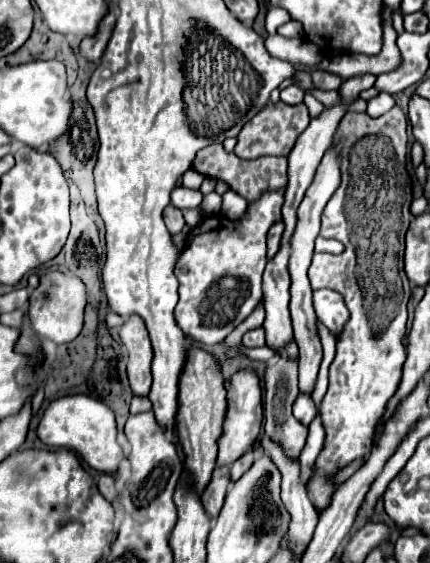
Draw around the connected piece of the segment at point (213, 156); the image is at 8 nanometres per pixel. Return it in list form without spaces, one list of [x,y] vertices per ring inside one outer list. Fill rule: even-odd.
[[[211,144],[197,152],[193,158],[193,170],[203,174],[205,178],[223,180],[229,184],[233,192],[243,196],[247,202],[257,200],[265,190],[283,188],[287,184],[287,158],[285,156],[261,156],[255,160],[243,160],[235,152],[227,152],[223,144]]]

